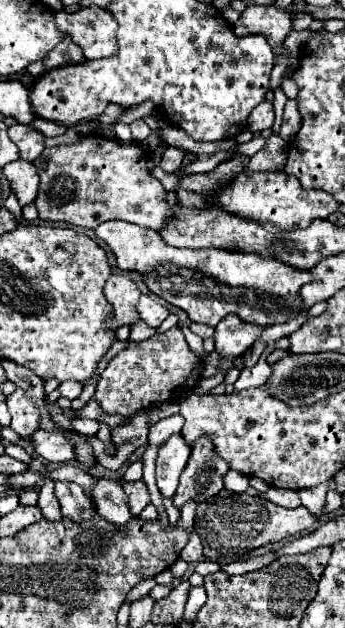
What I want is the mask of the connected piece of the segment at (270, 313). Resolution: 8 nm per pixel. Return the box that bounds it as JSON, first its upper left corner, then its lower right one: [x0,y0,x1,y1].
[95,220,313,326]

